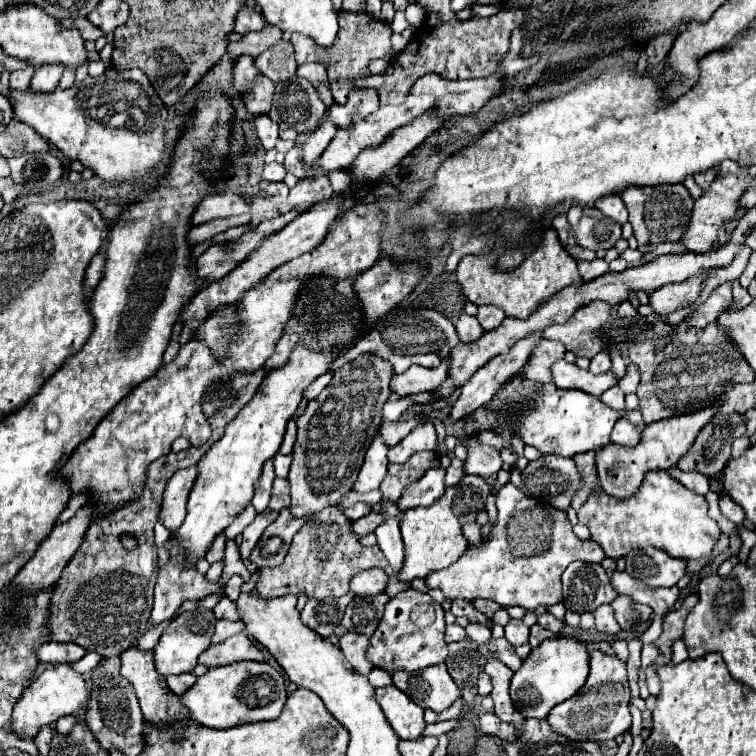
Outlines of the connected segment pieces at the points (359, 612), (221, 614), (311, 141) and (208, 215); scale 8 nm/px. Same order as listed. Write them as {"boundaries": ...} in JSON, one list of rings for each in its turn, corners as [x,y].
{"boundaries":[[[[378,594],[378,596],[356,596],[348,608],[346,614],[342,618],[342,626],[346,630],[364,634],[364,636],[372,636],[372,632],[376,630],[376,624],[380,622],[380,616],[384,614],[384,606],[390,598],[386,594]]],[[[222,594],[220,602],[214,606],[214,616],[216,618],[224,618],[224,620],[238,620],[238,612],[236,612],[236,604],[226,596]]],[[[324,120],[310,136],[308,140],[302,144],[302,162],[306,166],[312,166],[320,156],[322,152],[326,150],[326,146],[330,144],[330,140],[334,138],[336,134],[336,126],[330,122],[330,120]]],[[[214,194],[206,196],[192,216],[192,224],[200,226],[214,218],[226,218],[232,214],[244,214],[250,210],[250,204],[240,194]]]]}

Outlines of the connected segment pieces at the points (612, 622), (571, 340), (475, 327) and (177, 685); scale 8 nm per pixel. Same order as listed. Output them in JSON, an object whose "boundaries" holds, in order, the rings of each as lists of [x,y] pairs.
{"boundaries":[[[[608,604],[596,608],[592,614],[594,614],[594,620],[596,620],[596,630],[598,630],[598,632],[606,632],[606,634],[610,634],[610,636],[620,634],[622,628],[618,626],[618,622],[616,622],[616,618],[614,618],[614,612],[612,612],[612,608],[610,608]]],[[[592,302],[580,306],[576,314],[570,316],[568,322],[544,330],[542,338],[558,340],[566,346],[568,352],[574,352],[576,356],[592,358],[602,350],[602,342],[596,332],[608,322],[608,318],[610,318],[610,306]]],[[[462,314],[456,322],[456,330],[458,330],[458,336],[460,336],[460,342],[472,342],[472,340],[478,340],[484,330],[480,326],[480,322],[476,320],[476,316],[470,316],[470,314]]],[[[178,674],[178,676],[168,676],[166,682],[168,682],[168,688],[170,688],[174,694],[182,696],[190,686],[194,686],[196,676],[194,676],[194,674]]]]}

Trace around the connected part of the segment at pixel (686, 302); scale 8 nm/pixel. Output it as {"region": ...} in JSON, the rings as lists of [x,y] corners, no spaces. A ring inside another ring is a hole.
{"region":[[[704,270],[704,272],[698,272],[696,276],[690,276],[684,282],[678,282],[678,284],[670,282],[670,284],[664,284],[662,288],[650,292],[652,310],[660,312],[660,316],[666,316],[680,308],[692,306],[698,300],[708,276],[710,276],[710,272]]]}

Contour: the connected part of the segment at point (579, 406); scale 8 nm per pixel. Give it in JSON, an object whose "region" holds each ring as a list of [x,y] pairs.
{"region":[[[552,382],[538,386],[538,390],[528,396],[528,402],[532,404],[530,410],[524,412],[520,420],[510,420],[516,436],[524,440],[524,444],[538,448],[542,454],[558,454],[566,458],[606,446],[614,422],[622,416],[622,412],[608,408],[598,398],[592,398],[586,392],[560,390]]]}

